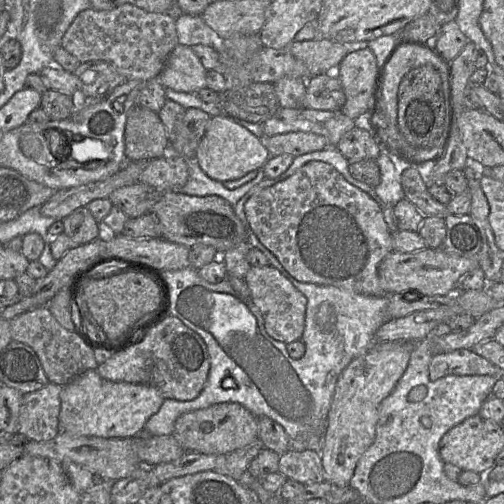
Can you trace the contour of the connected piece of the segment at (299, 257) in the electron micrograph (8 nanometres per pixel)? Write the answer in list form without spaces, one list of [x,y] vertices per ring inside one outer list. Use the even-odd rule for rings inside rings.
[[[310,161],[294,174],[253,194],[244,205],[250,228],[296,280],[331,285],[357,294],[386,295],[378,267],[393,249],[390,232],[379,204],[366,192],[349,183],[333,166]]]

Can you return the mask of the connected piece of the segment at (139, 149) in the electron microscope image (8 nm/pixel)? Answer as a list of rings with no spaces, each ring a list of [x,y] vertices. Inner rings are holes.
[[[141,105],[128,112],[124,141],[128,160],[153,159],[168,154],[169,140],[161,119]]]

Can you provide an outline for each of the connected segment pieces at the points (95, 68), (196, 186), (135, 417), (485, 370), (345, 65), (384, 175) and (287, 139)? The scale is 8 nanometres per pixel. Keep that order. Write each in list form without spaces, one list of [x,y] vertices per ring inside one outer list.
[[[107,61],[82,62],[72,72],[81,83],[80,93],[86,98],[108,96],[127,80],[118,69]]]
[[[185,158],[188,166],[188,180],[181,192],[192,196],[219,196],[234,206],[254,186],[253,180],[235,189],[226,188],[222,182],[214,180],[200,168],[195,158]]]
[[[87,370],[61,390],[59,432],[74,436],[132,438],[144,431],[148,419],[160,409],[165,398],[155,388],[102,378],[96,370]]]
[[[470,349],[436,354],[428,365],[429,379],[449,375],[499,375],[501,369]]]
[[[360,49],[346,55],[335,70],[341,82],[346,102],[341,112],[353,120],[367,117],[372,107],[379,102],[381,69],[374,53]]]
[[[383,147],[375,162],[379,166],[381,180],[373,190],[385,205],[394,206],[405,199],[401,176],[403,170],[413,164]]]
[[[291,132],[272,137],[260,137],[271,156],[289,154],[298,157],[307,153],[322,151],[328,147],[326,138],[309,132]]]

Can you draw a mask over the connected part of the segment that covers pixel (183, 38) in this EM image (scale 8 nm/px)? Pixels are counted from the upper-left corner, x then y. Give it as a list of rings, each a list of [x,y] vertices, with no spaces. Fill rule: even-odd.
[[[182,13],[175,19],[178,41],[180,45],[205,45],[219,50],[224,39],[210,28],[200,16]]]

